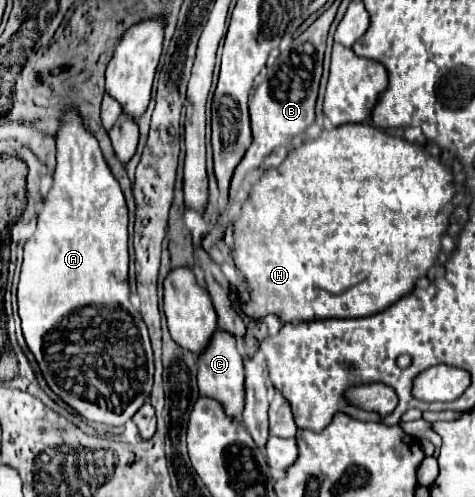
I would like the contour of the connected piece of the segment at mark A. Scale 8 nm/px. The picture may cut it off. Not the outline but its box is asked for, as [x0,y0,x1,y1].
[18,110,154,426]

